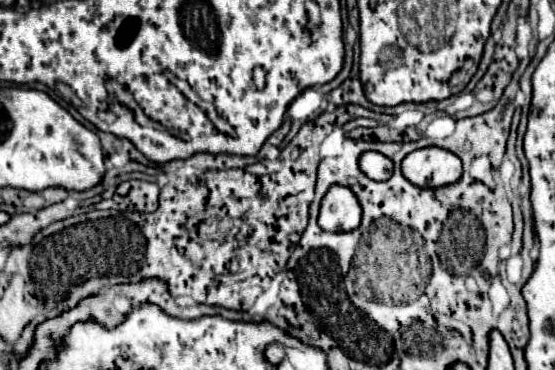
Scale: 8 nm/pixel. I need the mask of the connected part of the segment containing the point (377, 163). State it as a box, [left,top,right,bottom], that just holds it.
[360,152,392,180]

